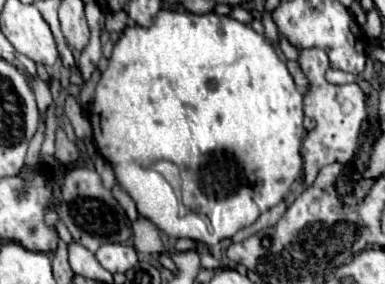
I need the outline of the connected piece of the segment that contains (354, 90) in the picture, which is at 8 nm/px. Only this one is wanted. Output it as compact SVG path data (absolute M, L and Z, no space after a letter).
M318 48L300 50L298 66L302 74L308 78L308 88L304 92L304 114L316 120L316 128L310 130L304 138L302 158L304 158L304 182L310 186L320 172L320 168L332 162L348 162L354 156L358 146L358 136L362 122L366 120L366 106L364 106L364 92L356 82L350 84L330 84L324 78L326 72L326 52Z

